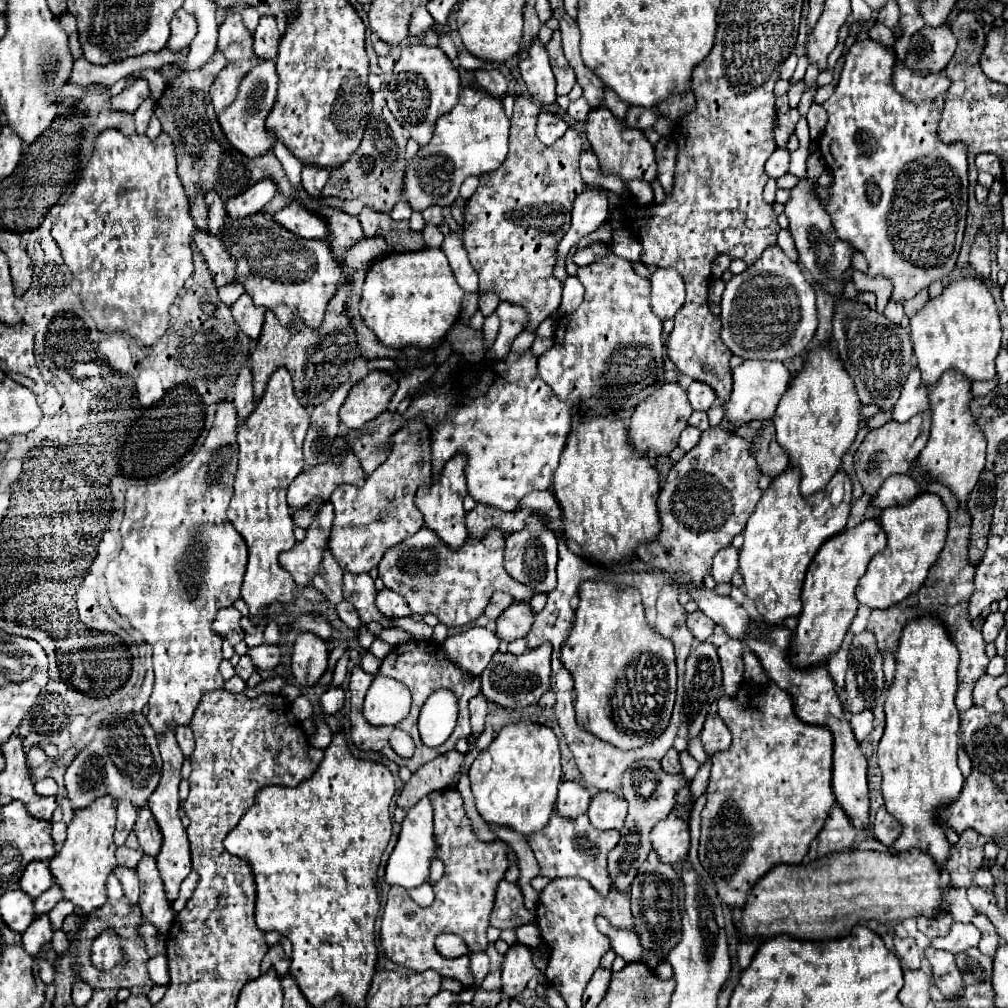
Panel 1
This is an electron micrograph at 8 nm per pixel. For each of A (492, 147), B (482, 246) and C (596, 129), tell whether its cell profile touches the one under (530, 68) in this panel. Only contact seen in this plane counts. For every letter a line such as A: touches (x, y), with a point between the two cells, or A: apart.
A: apart
B: touches (536, 101)
C: apart

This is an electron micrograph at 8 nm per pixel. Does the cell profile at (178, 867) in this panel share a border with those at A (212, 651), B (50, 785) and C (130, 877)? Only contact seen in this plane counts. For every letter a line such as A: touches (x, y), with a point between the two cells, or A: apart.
A: touches (166, 731)
B: apart
C: apart

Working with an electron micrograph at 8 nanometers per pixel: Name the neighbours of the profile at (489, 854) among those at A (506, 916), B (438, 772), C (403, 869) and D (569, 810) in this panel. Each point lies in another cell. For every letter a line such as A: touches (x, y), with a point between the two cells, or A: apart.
A: touches (494, 901)
B: touches (438, 790)
C: touches (433, 825)
D: apart

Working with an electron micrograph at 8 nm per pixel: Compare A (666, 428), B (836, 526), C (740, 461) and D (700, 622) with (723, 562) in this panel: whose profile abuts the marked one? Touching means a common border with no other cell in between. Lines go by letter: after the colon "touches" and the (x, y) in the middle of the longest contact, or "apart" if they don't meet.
A: apart
B: touches (738, 559)
C: touches (715, 554)
D: apart

